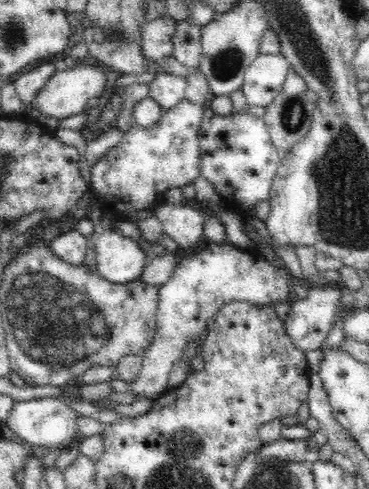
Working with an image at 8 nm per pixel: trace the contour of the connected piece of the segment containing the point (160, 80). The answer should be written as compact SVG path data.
M157 74L148 84L150 97L163 111L173 108L185 98L185 79L171 74Z

